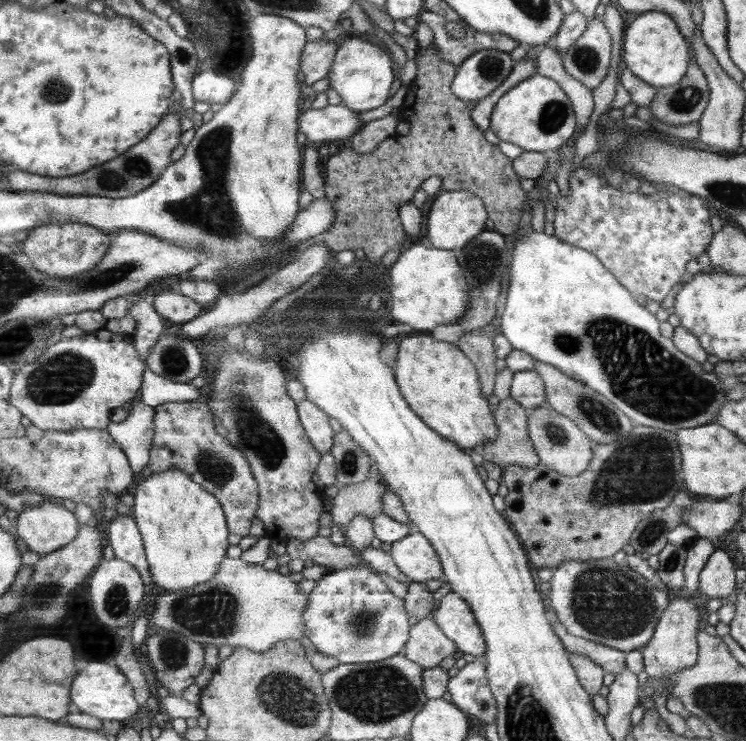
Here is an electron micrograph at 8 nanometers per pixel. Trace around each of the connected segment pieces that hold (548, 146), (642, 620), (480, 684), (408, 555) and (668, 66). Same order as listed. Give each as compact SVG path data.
M536 72L498 99L489 128L500 140L512 142L524 151L547 153L564 146L574 136L576 126L575 112L568 95L554 79Z
M612 556L584 562L567 558L553 571L550 604L568 634L625 654L652 639L669 603L669 592L657 590L655 583L634 572L625 561L617 564Z
M480 657L475 662L466 664L462 670L459 670L457 676L449 678L447 689L452 704L458 707L458 710L482 722L495 722L498 710L486 680L484 658Z
M418 530L391 543L389 550L396 566L417 583L443 579L443 568L431 542Z
M658 11L640 13L625 29L622 66L657 88L678 85L687 73L691 59L689 44L679 27L667 14Z

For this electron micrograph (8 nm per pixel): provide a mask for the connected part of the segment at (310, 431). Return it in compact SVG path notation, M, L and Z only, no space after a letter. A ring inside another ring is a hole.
M304 399L297 403L299 419L314 449L321 455L332 449L334 430L328 423L328 415L316 404Z

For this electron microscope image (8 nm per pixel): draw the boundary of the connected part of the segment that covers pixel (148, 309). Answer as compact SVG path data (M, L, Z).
M144 298L136 300L130 306L129 312L135 319L136 331L133 334L133 343L138 356L146 363L147 356L160 338L160 330L164 325L154 306L150 302L146 302Z

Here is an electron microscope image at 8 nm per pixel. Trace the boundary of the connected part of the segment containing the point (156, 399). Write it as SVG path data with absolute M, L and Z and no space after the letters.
M146 364L138 399L148 406L155 407L165 402L204 401L206 403L209 396L207 392L190 383L180 384L158 376Z

